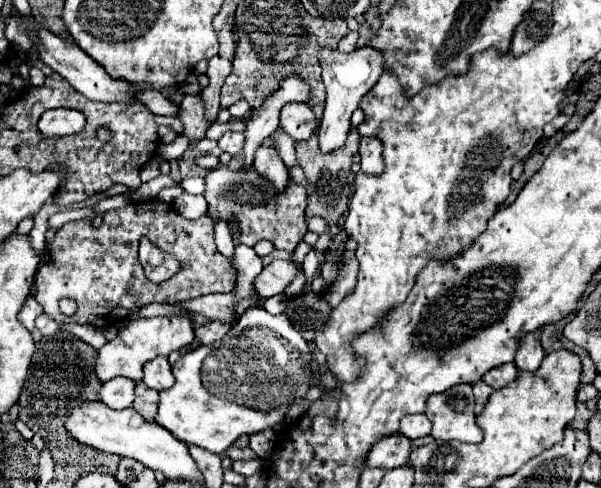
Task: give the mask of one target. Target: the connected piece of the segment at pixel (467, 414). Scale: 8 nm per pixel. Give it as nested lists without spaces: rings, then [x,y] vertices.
[[[456,385],[444,393],[428,397],[426,417],[432,423],[432,437],[436,441],[464,441],[480,443],[482,431],[476,425],[472,385]]]

